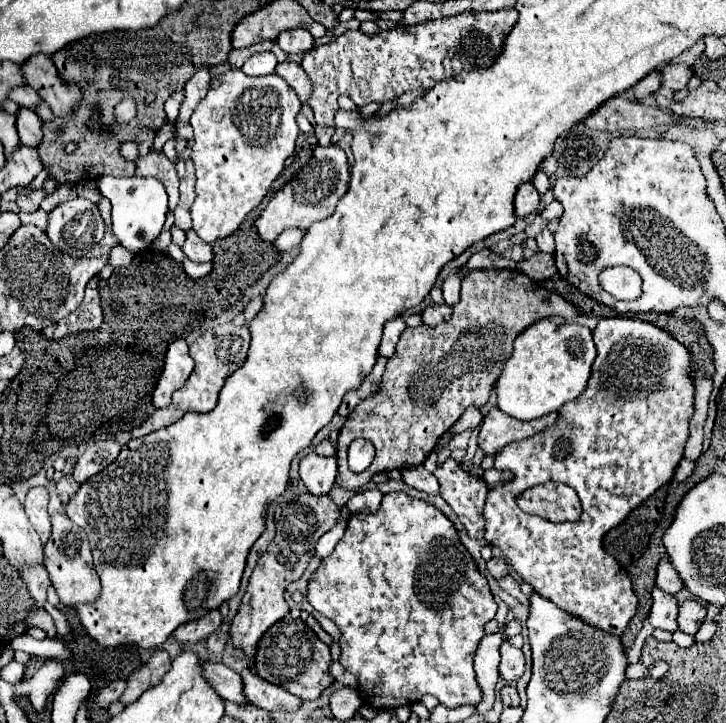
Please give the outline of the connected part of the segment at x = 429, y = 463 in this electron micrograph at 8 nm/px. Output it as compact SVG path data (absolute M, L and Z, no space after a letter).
M430 454L424 462L426 470L432 472L440 482L440 496L452 506L458 518L464 522L472 538L484 538L484 500L488 488L484 480L466 474L458 462L448 458L438 466L438 458Z

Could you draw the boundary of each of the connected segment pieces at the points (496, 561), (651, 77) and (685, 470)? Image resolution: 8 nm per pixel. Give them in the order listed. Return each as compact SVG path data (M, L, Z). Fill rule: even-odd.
M492 558L490 562L488 562L488 572L498 580L498 578L504 578L506 574L508 574L508 564L506 564L506 560L502 560L502 558Z
M656 70L656 72L648 74L646 78L642 78L642 80L632 88L632 94L634 94L636 100L644 100L646 96L654 94L658 88L660 88L660 72Z
M682 460L680 461L680 464L676 468L675 474L673 479L681 482L684 481L692 472L694 471L695 468L695 461L691 460Z

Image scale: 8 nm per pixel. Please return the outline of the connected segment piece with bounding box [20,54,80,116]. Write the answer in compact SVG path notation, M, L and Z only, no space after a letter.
M34 54L20 64L24 82L32 86L56 116L68 116L80 106L80 88L64 84L50 56Z

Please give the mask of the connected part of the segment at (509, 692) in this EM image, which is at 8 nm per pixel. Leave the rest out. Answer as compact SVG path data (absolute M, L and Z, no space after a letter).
M506 684L506 686L500 690L500 696L502 696L502 704L504 704L504 706L518 706L518 704L520 704L516 686L512 686L512 684Z

